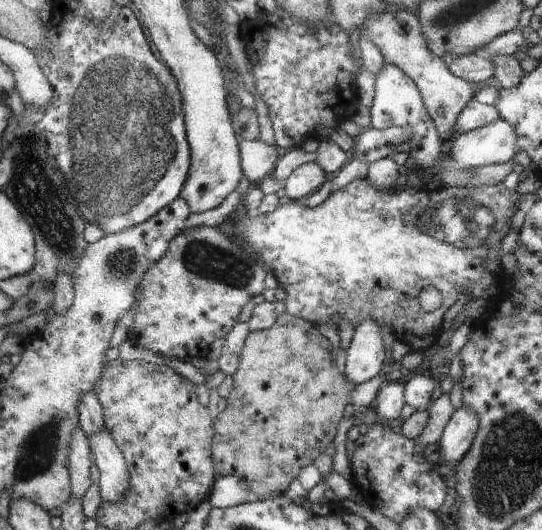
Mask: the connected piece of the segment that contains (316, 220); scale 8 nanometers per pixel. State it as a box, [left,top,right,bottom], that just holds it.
[231,178,525,351]

